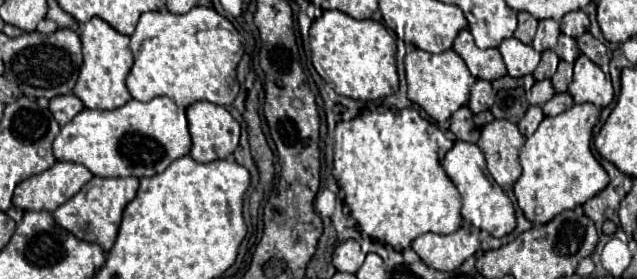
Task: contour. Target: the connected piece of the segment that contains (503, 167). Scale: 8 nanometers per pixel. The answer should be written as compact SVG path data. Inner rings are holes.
M494 120L482 128L478 146L486 156L492 178L500 186L514 184L520 178L522 168L518 162L518 152L524 142L526 138L520 134L518 126L508 120Z

